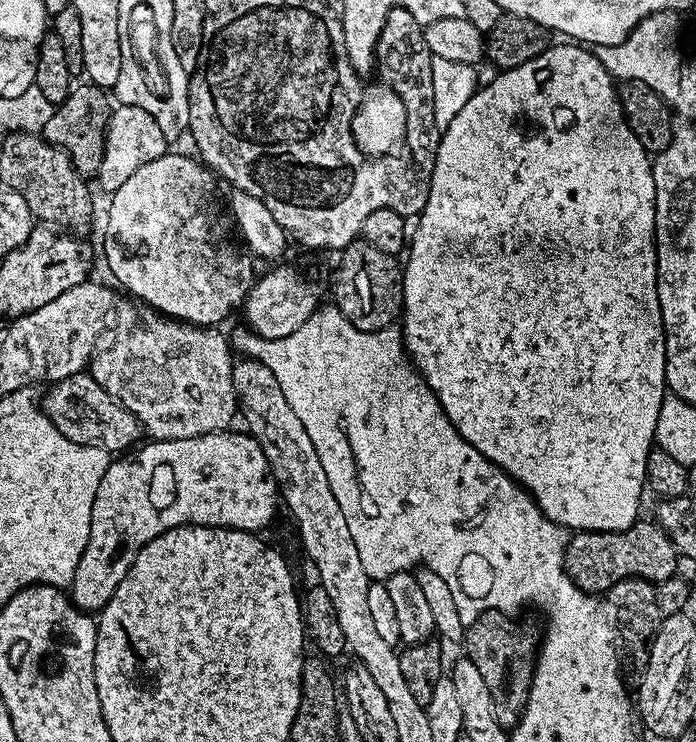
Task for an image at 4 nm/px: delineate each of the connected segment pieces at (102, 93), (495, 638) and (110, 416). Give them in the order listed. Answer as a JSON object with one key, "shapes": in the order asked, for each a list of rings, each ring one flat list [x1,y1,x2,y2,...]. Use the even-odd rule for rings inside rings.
{"shapes":[[[91,82,83,83,77,83,63,104,53,111,50,122,46,122,42,135,49,144,64,149,64,153,72,160,74,170,78,170,80,176,96,178,100,175,106,130,114,104,105,89],[108,96,110,101,108,101]],[[483,612,474,623,467,625,463,639,463,643,468,644,467,659,473,660,478,670,482,670,482,674,488,680,496,711,500,713,501,721,508,726,515,725,518,717,523,713,524,703,528,700,528,690,532,687,534,671,534,644,532,648,531,638,512,620,515,619,506,612]],[[90,374,71,376,60,380,47,389,48,397,43,397,44,413,70,438,82,446,94,446,106,450,109,454,124,454,135,449,140,440,140,416,130,414]]]}

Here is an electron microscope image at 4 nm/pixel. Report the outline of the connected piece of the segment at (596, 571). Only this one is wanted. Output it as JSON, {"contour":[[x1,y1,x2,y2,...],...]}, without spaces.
{"contour":[[637,519,626,530,617,532,576,532,568,541,568,575,583,592,604,594,626,578,640,576,650,582,662,582,677,575,678,553,659,523]]}

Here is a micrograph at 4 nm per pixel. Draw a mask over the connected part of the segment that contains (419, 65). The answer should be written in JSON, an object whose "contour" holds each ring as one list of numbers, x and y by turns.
{"contour":[[392,8,384,23,382,34,376,43,374,64,380,67,380,76,385,85,398,94,406,106,406,149,408,156,424,170,436,165,436,151,442,132,435,126,434,86,431,66,433,54,426,44,424,28,405,8]]}

